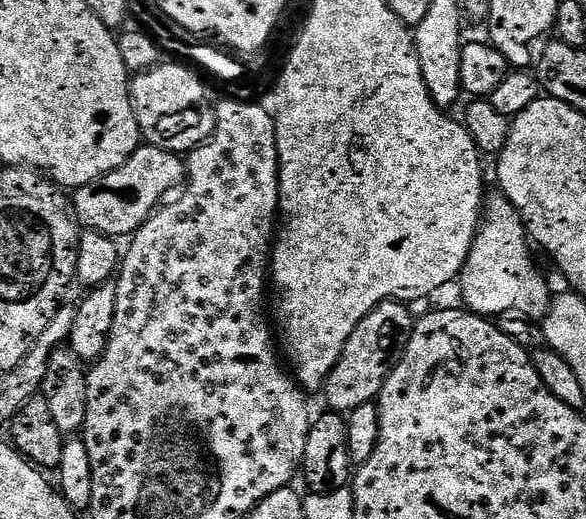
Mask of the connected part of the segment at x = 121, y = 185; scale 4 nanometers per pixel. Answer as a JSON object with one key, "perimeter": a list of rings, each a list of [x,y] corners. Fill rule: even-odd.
{"perimeter":[[[142,145],[114,171],[108,171],[95,181],[76,188],[74,195],[77,196],[72,196],[71,207],[76,222],[82,228],[110,237],[129,237],[149,220],[162,200],[170,194],[168,191],[172,187],[180,188],[186,178],[187,163],[178,152]]]}

